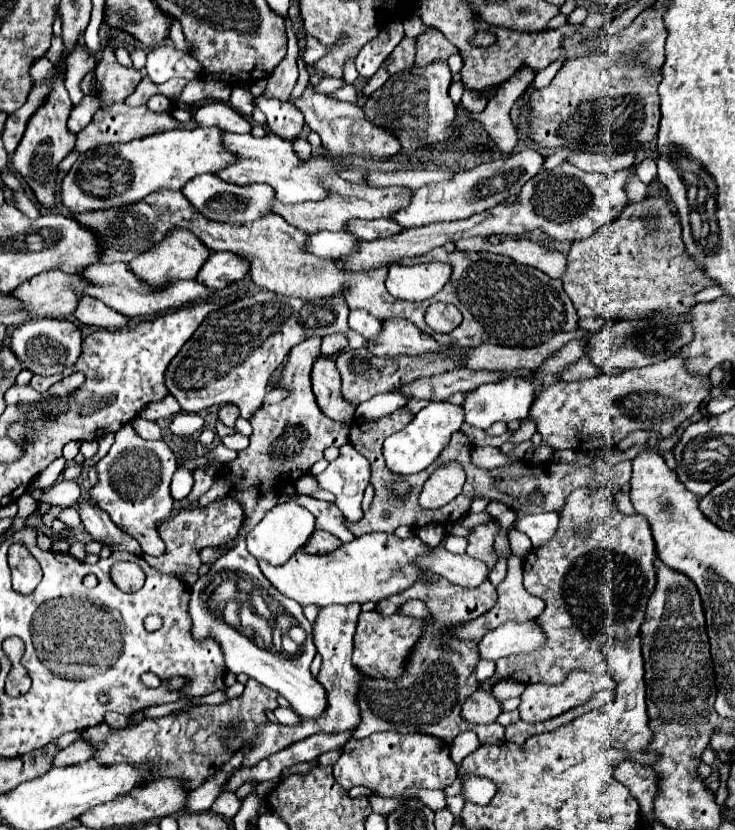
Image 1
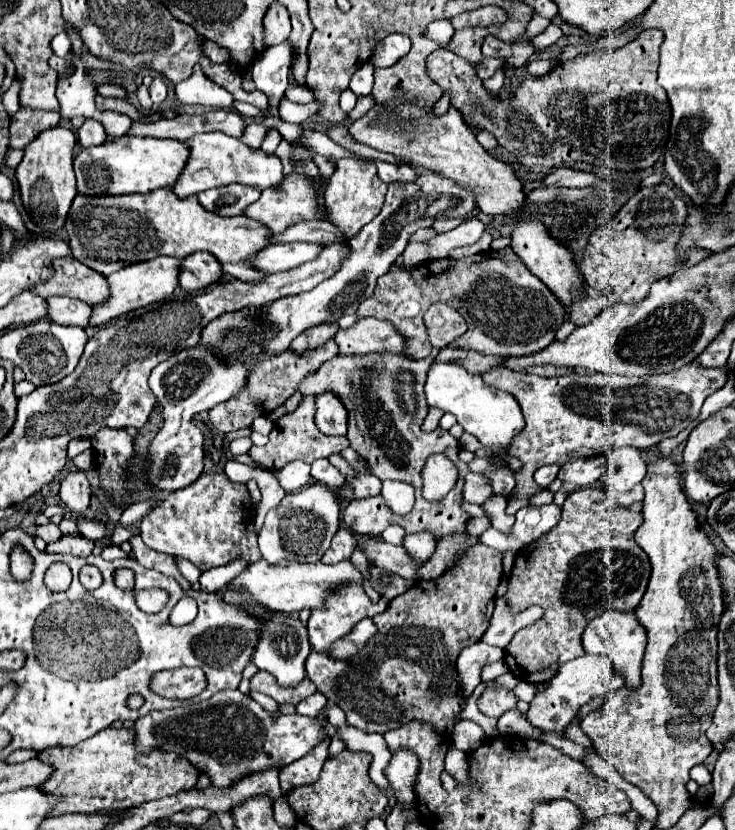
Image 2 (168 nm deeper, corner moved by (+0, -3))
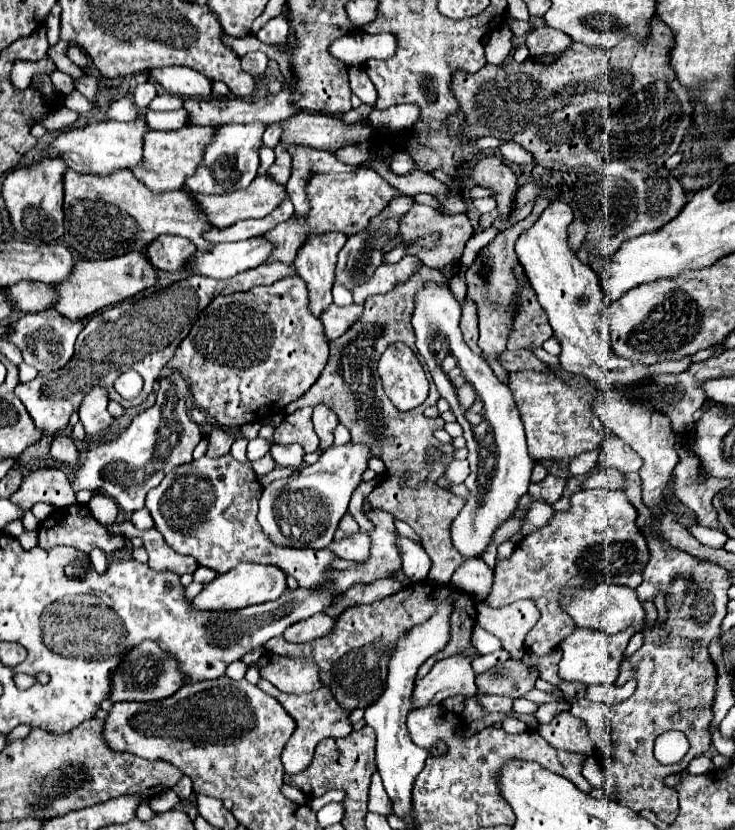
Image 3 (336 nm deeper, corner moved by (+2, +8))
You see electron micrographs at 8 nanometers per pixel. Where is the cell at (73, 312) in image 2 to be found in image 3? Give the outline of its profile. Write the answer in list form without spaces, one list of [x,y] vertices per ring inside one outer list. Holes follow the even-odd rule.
[[[43,282],[17,284],[13,288],[5,288],[5,292],[9,292],[9,298],[15,304],[15,312],[23,314],[53,308],[53,304],[59,300],[59,292],[51,284]]]

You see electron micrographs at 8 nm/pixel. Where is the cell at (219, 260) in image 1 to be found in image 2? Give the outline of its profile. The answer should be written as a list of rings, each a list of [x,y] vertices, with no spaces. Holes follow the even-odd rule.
[[[199,251],[187,255],[179,265],[179,285],[183,291],[201,291],[211,283],[217,283],[221,277],[219,263],[211,253]]]

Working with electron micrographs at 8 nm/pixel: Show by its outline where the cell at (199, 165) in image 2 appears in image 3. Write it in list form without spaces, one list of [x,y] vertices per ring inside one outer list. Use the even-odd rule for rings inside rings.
[[[185,126],[179,130],[149,132],[143,144],[145,164],[141,164],[141,168],[131,168],[131,170],[139,176],[139,180],[145,182],[147,188],[151,188],[157,194],[181,190],[185,186],[185,180],[193,176],[201,166],[205,148],[213,142],[213,138],[215,138],[215,130],[211,126]]]

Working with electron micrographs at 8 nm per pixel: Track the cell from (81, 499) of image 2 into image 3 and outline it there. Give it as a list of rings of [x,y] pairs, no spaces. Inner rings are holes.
[[[57,436],[51,446],[51,456],[57,460],[67,472],[73,472],[79,464],[79,452],[69,436]]]

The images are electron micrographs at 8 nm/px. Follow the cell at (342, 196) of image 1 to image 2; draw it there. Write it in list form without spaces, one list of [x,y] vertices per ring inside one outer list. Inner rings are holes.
[[[287,175],[287,177],[283,177],[283,183],[279,183],[279,191],[261,191],[261,197],[255,203],[251,203],[251,207],[247,207],[247,211],[243,211],[243,215],[263,223],[273,233],[283,233],[289,225],[293,225],[297,221],[319,219],[315,181],[309,177],[303,177],[303,175]]]

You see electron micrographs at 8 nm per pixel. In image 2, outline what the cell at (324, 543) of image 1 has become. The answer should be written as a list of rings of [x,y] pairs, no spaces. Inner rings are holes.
[[[341,527],[335,533],[335,539],[331,541],[331,547],[327,549],[327,553],[323,555],[323,563],[331,565],[331,563],[341,563],[343,559],[351,559],[353,549],[357,547],[357,539],[351,531],[347,531],[347,527]]]

